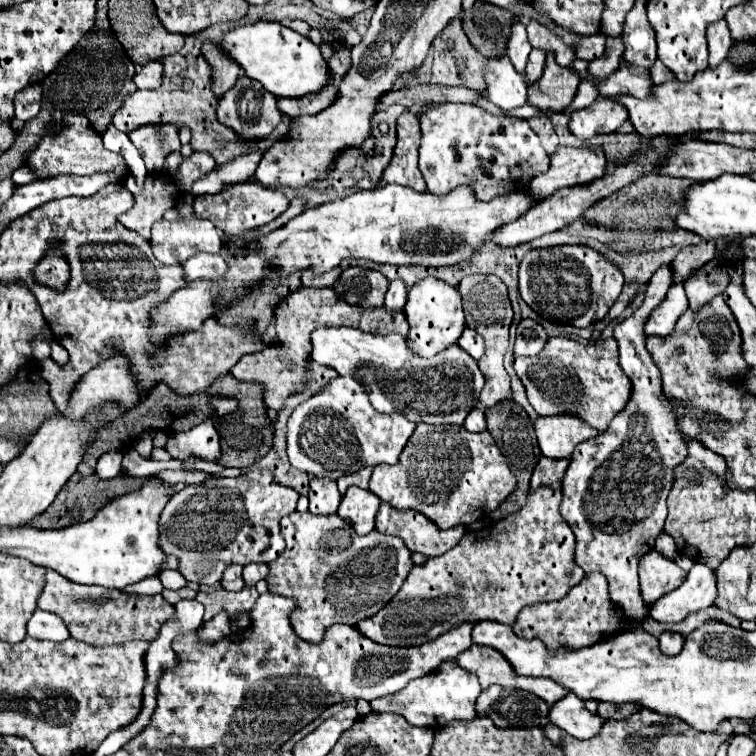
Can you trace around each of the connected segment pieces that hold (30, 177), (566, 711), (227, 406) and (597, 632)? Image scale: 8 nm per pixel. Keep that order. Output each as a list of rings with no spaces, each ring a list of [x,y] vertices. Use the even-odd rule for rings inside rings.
[[[24,165],[16,171],[14,171],[14,173],[11,176],[11,179],[16,186],[19,186],[33,182],[34,180],[36,180],[36,177],[34,176],[34,174],[32,174],[32,171]]]
[[[572,692],[550,706],[548,720],[578,740],[590,740],[594,734],[600,732],[604,724],[604,720],[588,712],[584,702],[576,698]]]
[[[210,398],[212,400],[212,406],[216,410],[216,416],[226,416],[228,412],[234,412],[236,410],[236,400],[234,398]]]
[[[596,572],[586,574],[580,584],[576,584],[566,598],[560,598],[556,602],[544,602],[536,606],[526,606],[516,622],[514,622],[514,634],[520,638],[540,638],[546,642],[550,650],[556,650],[558,646],[566,644],[570,648],[584,648],[592,646],[604,638],[622,634],[622,630],[632,630],[632,622],[628,622],[628,616],[620,606],[616,606],[608,596],[608,580]]]

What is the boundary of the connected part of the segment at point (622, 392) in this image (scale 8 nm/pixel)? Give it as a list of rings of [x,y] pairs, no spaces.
[[[562,336],[548,338],[544,350],[536,358],[514,356],[512,368],[526,388],[528,402],[540,416],[572,414],[600,432],[608,428],[630,398],[630,380],[618,364],[618,342],[614,338],[590,344],[580,344]]]

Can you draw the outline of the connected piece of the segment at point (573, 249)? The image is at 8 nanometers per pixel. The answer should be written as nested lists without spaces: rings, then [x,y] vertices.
[[[584,244],[532,248],[520,262],[518,288],[522,300],[544,320],[586,328],[600,322],[616,302],[624,276],[604,254]]]

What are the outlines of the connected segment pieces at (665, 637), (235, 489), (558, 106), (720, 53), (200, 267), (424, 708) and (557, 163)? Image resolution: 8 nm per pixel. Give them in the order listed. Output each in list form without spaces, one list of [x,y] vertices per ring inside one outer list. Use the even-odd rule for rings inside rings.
[[[664,632],[660,636],[660,652],[666,656],[676,656],[682,650],[682,644],[684,644],[684,638],[680,634]]]
[[[246,468],[236,478],[190,484],[170,498],[160,514],[160,550],[176,556],[180,574],[198,584],[214,584],[232,564],[272,562],[284,552],[280,518],[296,510],[298,492],[274,482],[270,470]]]
[[[548,54],[542,78],[528,86],[528,104],[542,112],[564,112],[570,106],[578,84],[578,74],[570,68],[558,66],[554,56]]]
[[[726,20],[712,22],[708,26],[708,52],[710,52],[710,66],[718,66],[726,56],[732,46],[732,38],[728,34],[728,24]]]
[[[198,254],[194,258],[188,258],[182,264],[182,268],[184,268],[184,276],[182,278],[186,282],[192,282],[192,280],[202,278],[202,276],[216,278],[216,276],[220,276],[220,274],[224,274],[228,270],[224,258],[218,256],[218,254]]]
[[[444,661],[436,672],[416,678],[408,682],[400,692],[372,700],[374,712],[390,712],[404,716],[414,726],[426,726],[426,728],[440,728],[448,724],[450,720],[474,720],[476,718],[475,704],[482,688],[474,673],[468,672],[453,661]]]
[[[560,146],[550,156],[550,170],[544,174],[536,174],[532,182],[528,182],[526,190],[532,190],[536,198],[544,200],[560,188],[588,184],[604,174],[606,160],[604,152],[596,148],[570,148]]]

